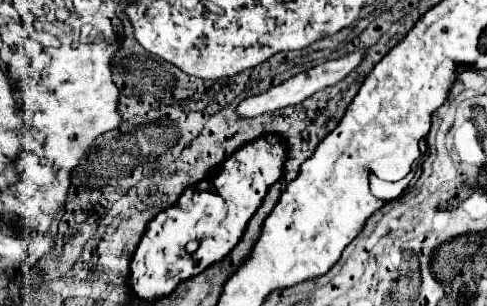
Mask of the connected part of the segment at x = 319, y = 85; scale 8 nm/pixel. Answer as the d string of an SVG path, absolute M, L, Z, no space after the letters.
M355 51L355 53L349 53L349 55L341 57L341 59L325 61L325 63L321 63L321 65L309 69L309 71L297 73L297 75L293 75L291 79L287 79L285 83L275 85L275 87L267 89L267 91L261 93L261 95L243 99L243 101L237 105L237 115L239 115L239 117L257 117L257 115L263 115L263 113L267 113L267 111L277 111L277 109L283 109L283 107L289 107L289 105L297 105L299 101L305 101L305 99L311 97L313 93L317 93L317 91L321 91L321 89L325 89L325 87L329 87L329 85L335 85L337 81L345 79L345 77L361 63L363 55L365 55L365 51Z

